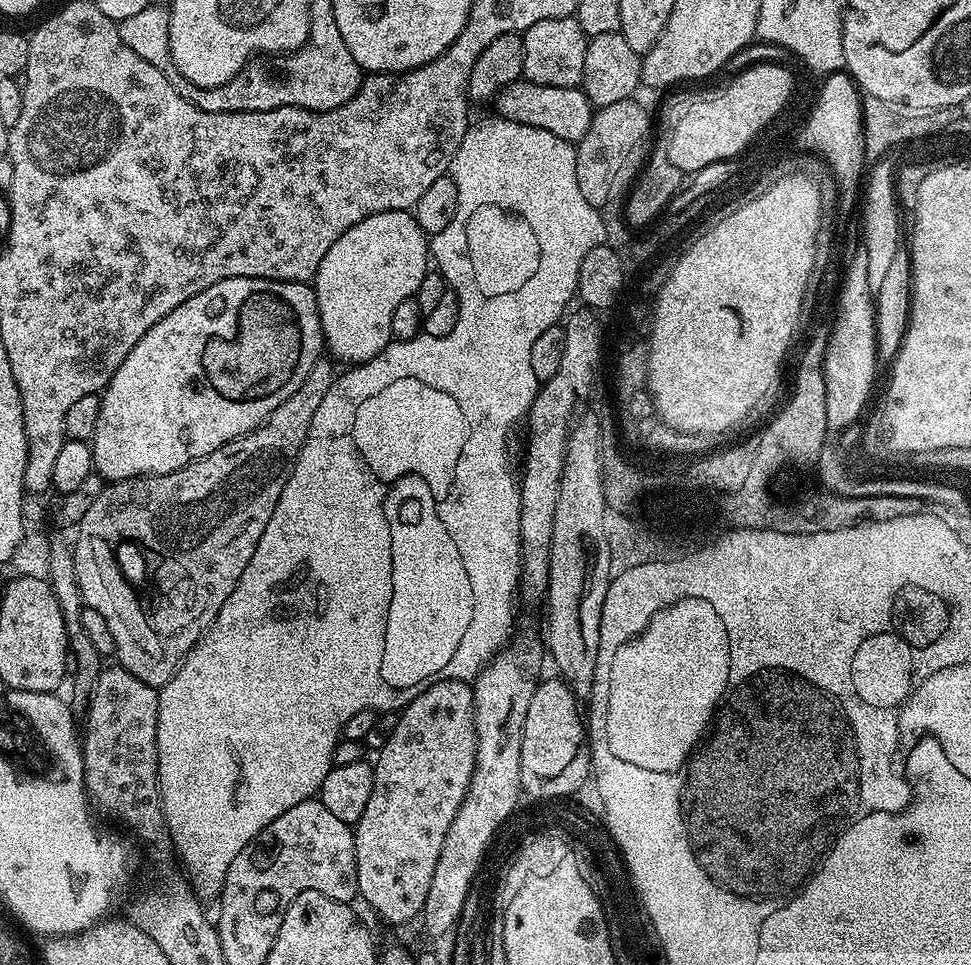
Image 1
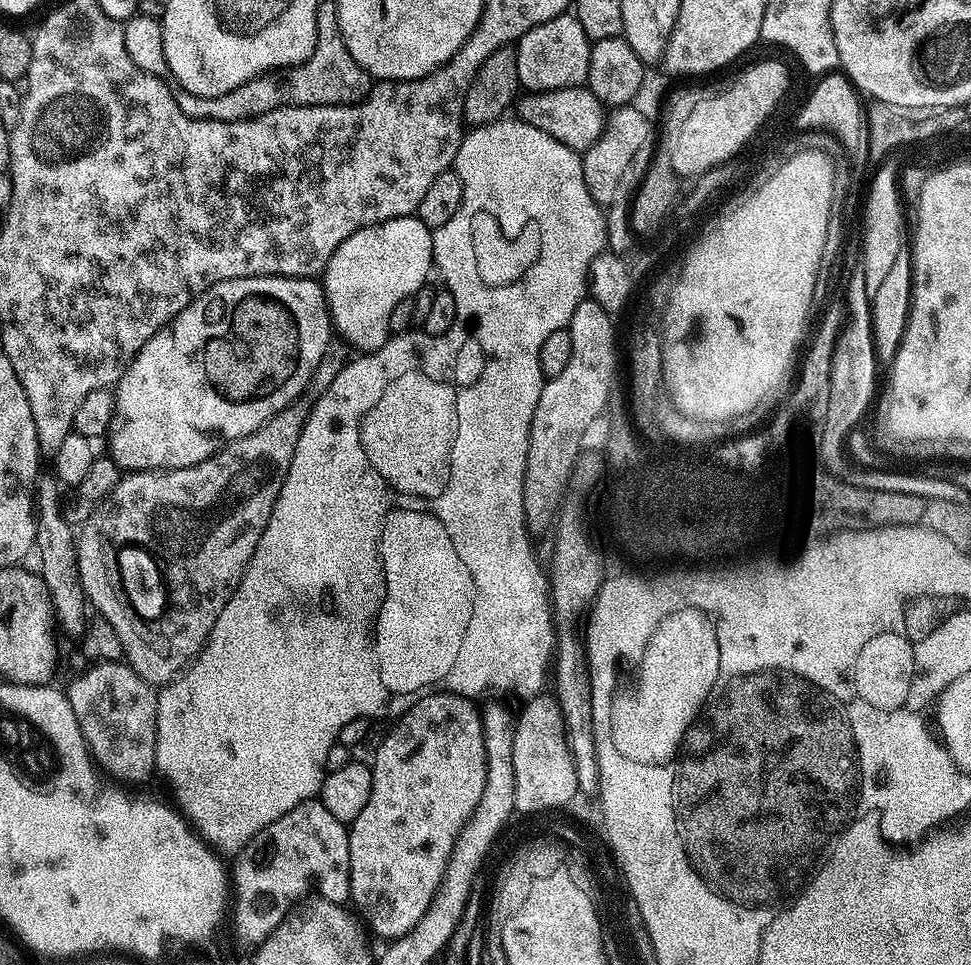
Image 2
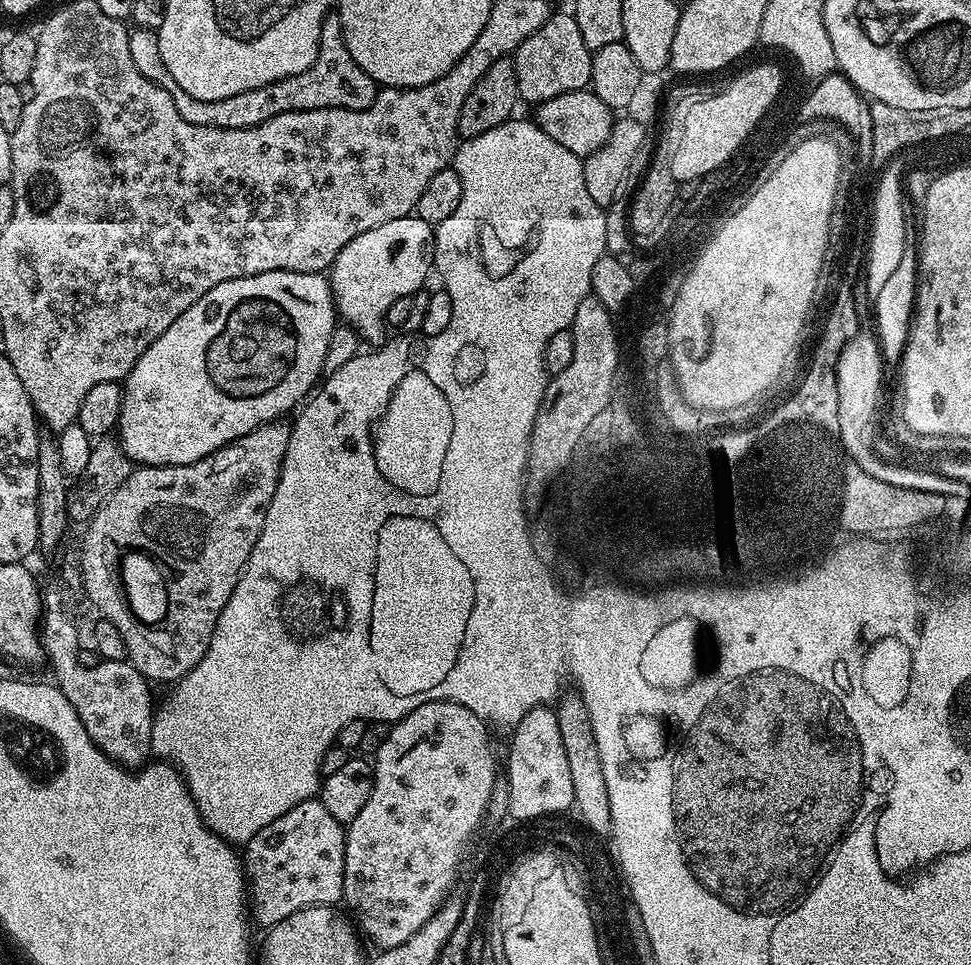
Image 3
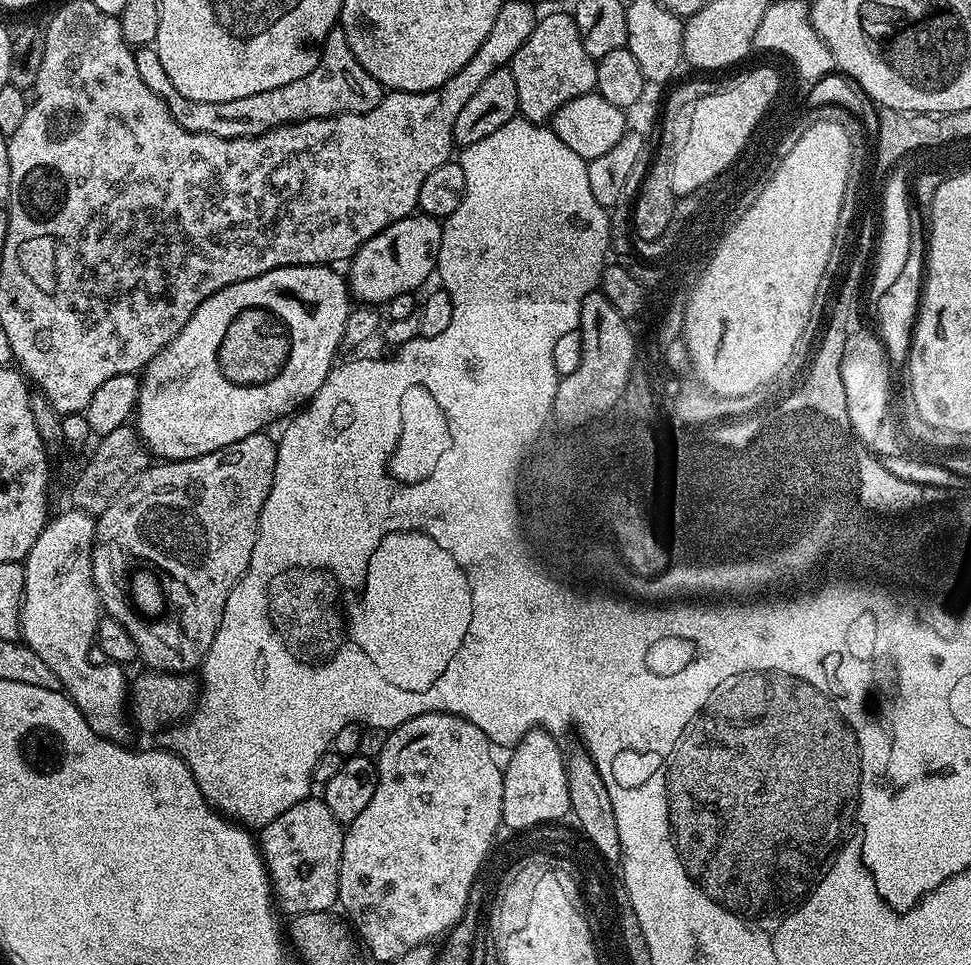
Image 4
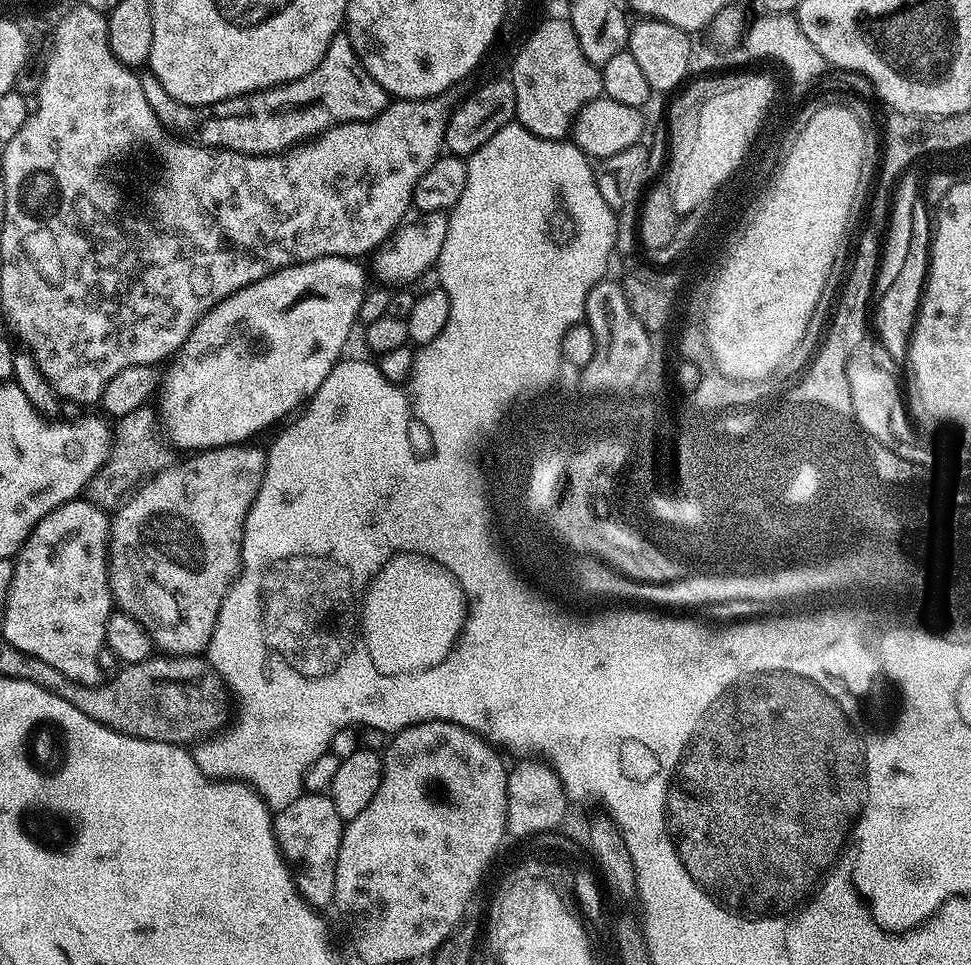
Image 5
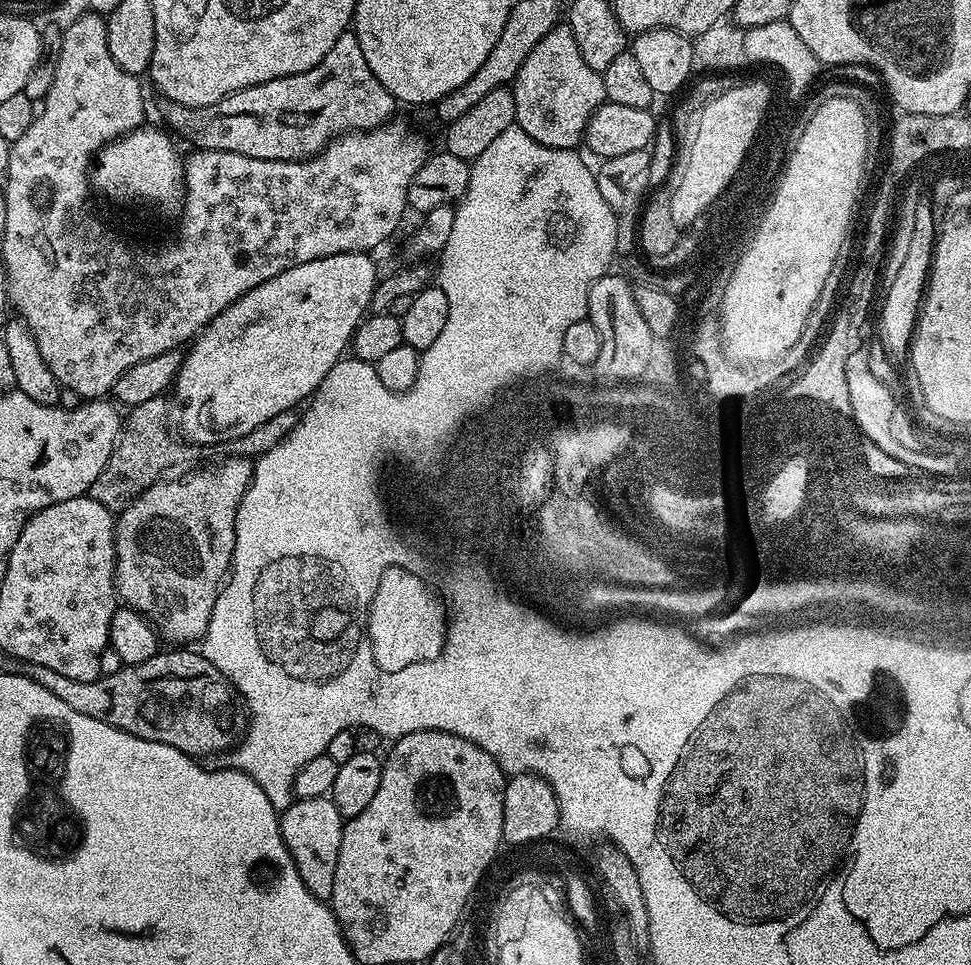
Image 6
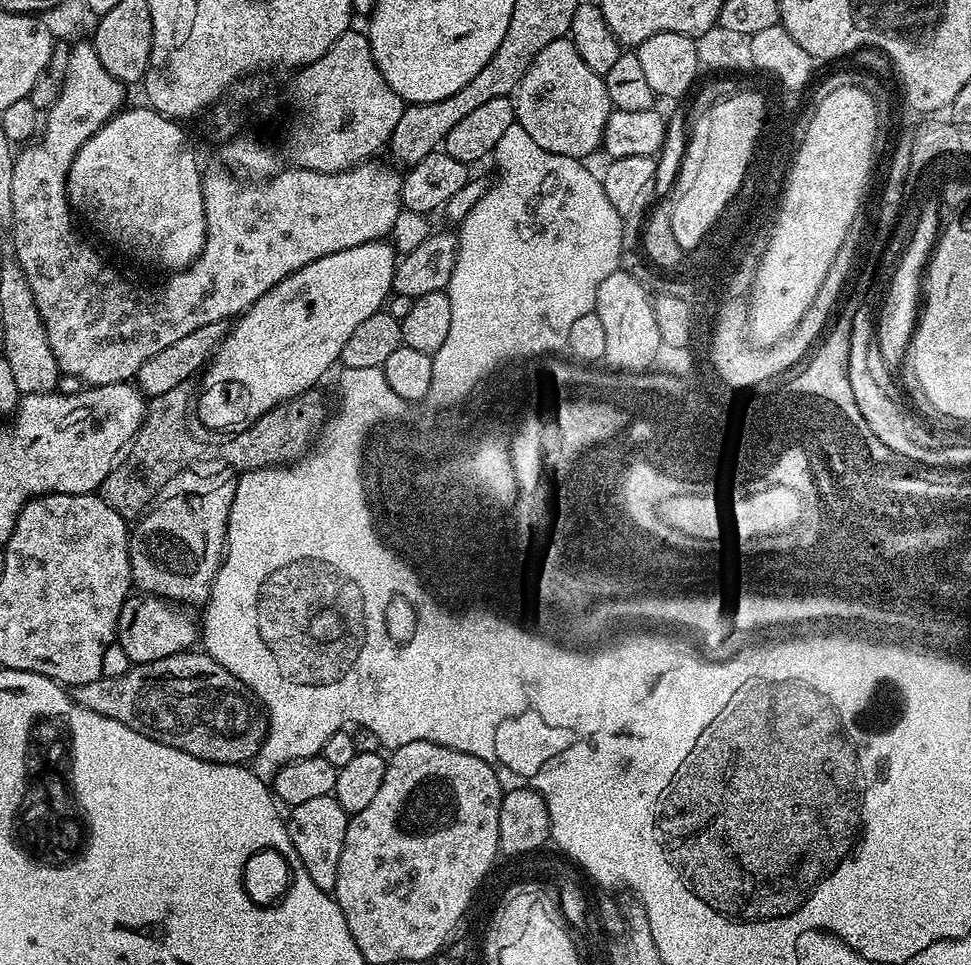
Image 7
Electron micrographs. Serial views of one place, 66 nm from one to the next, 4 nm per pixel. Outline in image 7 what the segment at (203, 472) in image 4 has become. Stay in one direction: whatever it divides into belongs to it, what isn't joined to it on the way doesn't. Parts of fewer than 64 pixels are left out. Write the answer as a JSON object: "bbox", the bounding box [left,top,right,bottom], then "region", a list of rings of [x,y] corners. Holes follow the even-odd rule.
{"bbox":[128,483,236,606],"region":[[[235,483],[219,487],[220,492],[202,501],[172,500],[159,511],[135,521],[128,537],[133,585],[141,593],[160,596],[180,606],[207,605],[212,583],[220,569],[220,545],[228,500],[236,493]]]}

